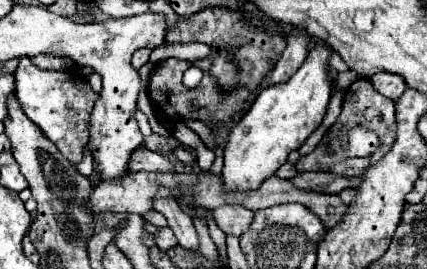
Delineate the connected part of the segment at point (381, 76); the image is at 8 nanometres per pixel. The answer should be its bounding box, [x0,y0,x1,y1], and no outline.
[371,72,407,100]

